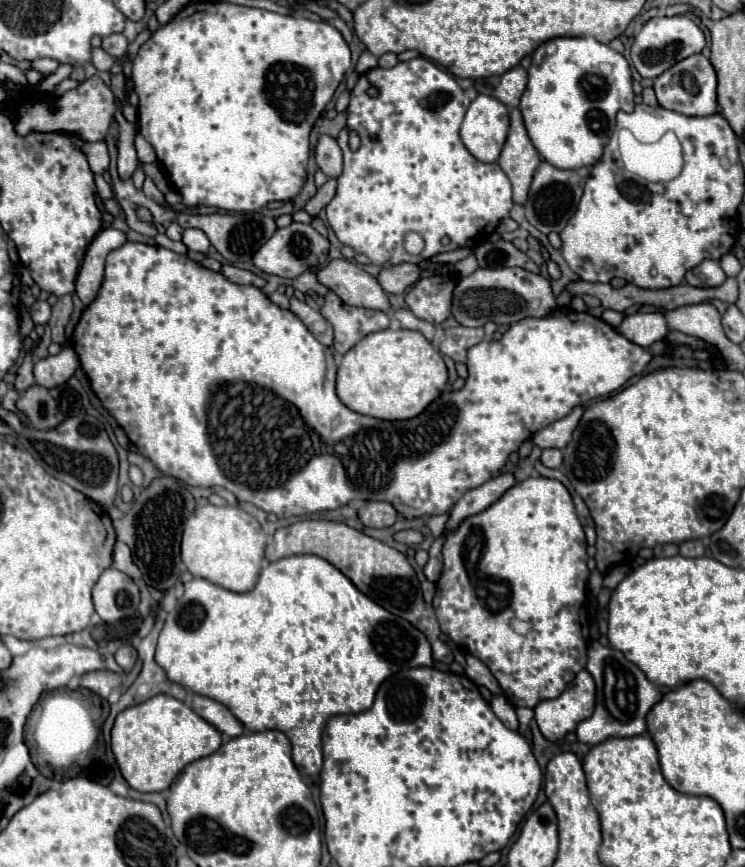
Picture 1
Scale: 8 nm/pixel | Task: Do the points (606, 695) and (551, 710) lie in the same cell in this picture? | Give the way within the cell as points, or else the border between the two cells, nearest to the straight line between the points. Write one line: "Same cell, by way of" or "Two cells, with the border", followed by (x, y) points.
Two cells, with the border (575, 732), (577, 725), (581, 721), (591, 717), (596, 703), (596, 683), (586, 668)

